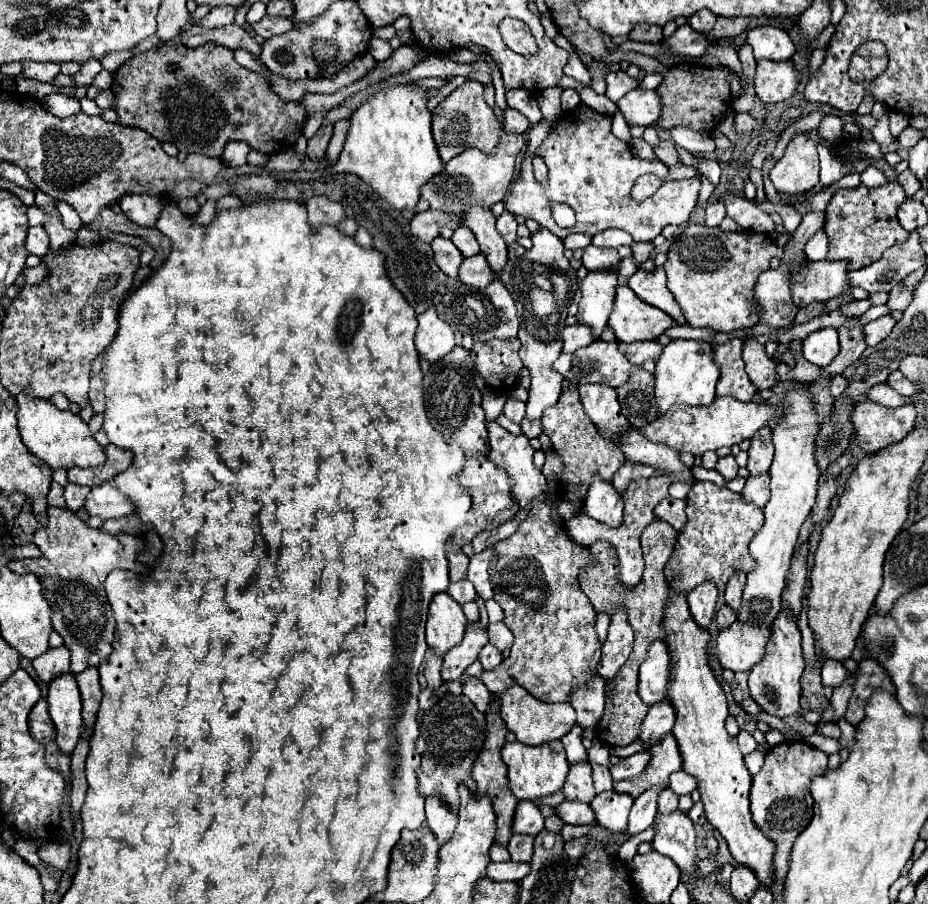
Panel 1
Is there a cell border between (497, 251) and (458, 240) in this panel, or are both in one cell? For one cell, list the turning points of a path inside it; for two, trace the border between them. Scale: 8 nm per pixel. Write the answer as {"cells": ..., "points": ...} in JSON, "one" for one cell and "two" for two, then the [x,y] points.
{"cells":"two","points":[[462,225],[467,226],[475,235],[480,246],[480,253]]}

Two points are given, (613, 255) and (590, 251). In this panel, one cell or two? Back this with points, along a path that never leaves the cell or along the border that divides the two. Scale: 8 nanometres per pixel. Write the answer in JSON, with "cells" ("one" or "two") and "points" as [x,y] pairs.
{"cells":"one","points":[[609,258]]}

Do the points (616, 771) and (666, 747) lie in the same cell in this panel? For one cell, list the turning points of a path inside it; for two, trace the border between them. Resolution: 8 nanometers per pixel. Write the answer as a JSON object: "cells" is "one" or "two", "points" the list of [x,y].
{"cells":"two","points":[[614,781],[628,780],[641,774],[651,761],[651,753],[647,748]]}

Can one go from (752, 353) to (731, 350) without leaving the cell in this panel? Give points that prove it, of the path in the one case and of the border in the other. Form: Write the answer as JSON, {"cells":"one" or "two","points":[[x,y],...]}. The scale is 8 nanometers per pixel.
{"cells":"two","points":[[744,338],[742,357],[745,363],[745,370],[747,371],[747,374],[749,375],[751,382],[753,382],[753,384],[757,387],[758,391]]}

